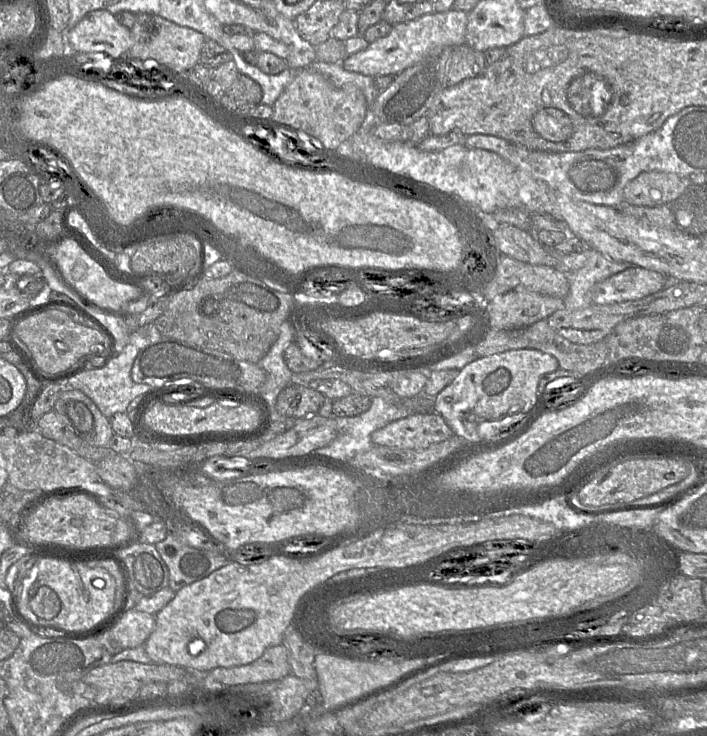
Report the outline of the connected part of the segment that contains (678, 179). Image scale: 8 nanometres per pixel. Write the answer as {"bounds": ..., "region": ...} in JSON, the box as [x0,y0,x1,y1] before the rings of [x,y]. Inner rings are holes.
{"bounds":[623,171,689,206],"region":[[[661,171],[642,172],[625,186],[623,201],[636,206],[659,206],[674,201],[689,186],[689,176]]]}

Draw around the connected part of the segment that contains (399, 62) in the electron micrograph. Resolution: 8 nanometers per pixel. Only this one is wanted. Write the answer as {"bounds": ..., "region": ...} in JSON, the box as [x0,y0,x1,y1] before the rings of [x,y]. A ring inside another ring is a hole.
{"bounds":[342,9,468,77],"region":[[[450,9],[445,12],[433,12],[416,19],[393,25],[389,34],[372,43],[362,51],[345,57],[342,67],[350,72],[376,77],[396,76],[415,65],[429,54],[440,54],[446,47],[455,47],[465,43],[468,12]]]}

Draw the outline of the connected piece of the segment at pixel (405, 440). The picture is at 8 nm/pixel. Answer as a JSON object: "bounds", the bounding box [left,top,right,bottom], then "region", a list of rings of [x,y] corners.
{"bounds":[371,411,453,450],"region":[[[432,411],[412,413],[395,420],[374,431],[371,439],[374,445],[416,450],[428,448],[452,435],[453,431],[445,419]]]}

